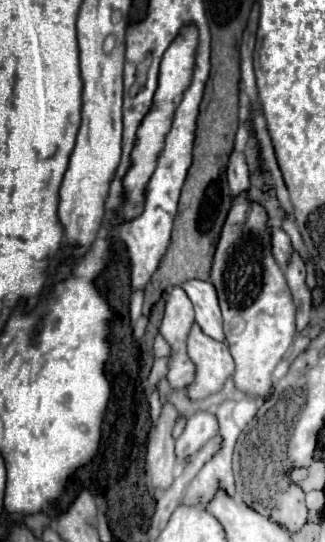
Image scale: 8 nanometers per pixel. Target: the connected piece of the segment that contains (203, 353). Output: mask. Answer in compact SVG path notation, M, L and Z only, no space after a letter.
M196 322L188 336L188 356L196 364L196 380L188 388L192 400L218 392L234 372L234 358L226 342L210 338Z

